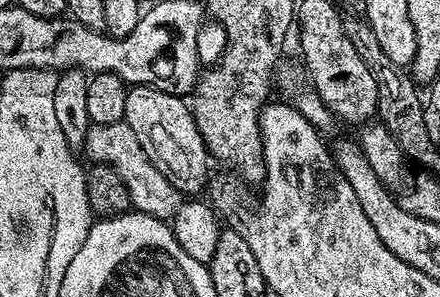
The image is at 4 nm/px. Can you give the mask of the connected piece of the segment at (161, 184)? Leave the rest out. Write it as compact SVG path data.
M126 120L108 123L107 125L91 124L86 132L85 152L90 152L90 161L111 165L116 173L124 179L124 185L128 187L131 206L137 212L147 213L153 217L172 219L181 208L184 197L178 192L178 188L158 170L156 163L148 159L144 147L140 147L140 139L132 127L128 127Z

